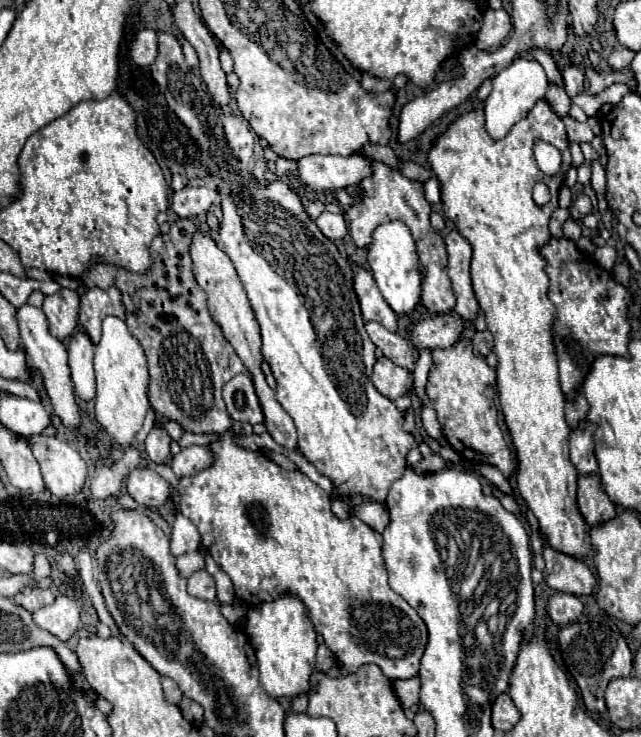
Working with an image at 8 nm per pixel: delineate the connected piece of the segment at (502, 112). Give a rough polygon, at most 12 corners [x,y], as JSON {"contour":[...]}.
{"contour":[[517,58],[493,78],[487,134],[503,140],[545,98],[541,64]]}

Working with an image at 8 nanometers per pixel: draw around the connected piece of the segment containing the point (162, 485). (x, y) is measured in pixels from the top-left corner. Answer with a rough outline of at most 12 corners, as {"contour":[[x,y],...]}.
{"contour":[[135,468],[125,488],[147,508],[171,498],[171,484],[151,468]]}

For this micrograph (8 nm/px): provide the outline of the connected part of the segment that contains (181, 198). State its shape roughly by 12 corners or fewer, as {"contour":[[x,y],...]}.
{"contour":[[185,186],[171,196],[177,216],[205,214],[216,189]]}

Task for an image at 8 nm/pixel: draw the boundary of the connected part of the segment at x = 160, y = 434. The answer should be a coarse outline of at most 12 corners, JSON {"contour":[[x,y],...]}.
{"contour":[[155,420],[145,450],[151,462],[169,460],[171,436]]}

